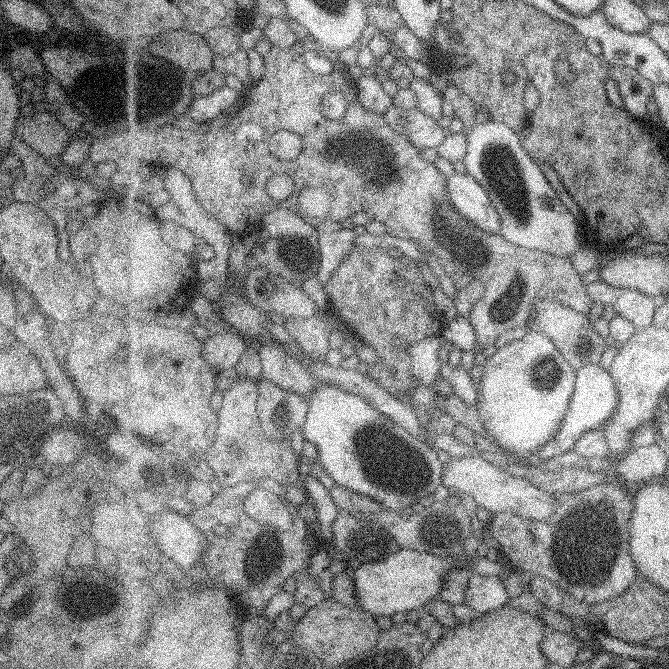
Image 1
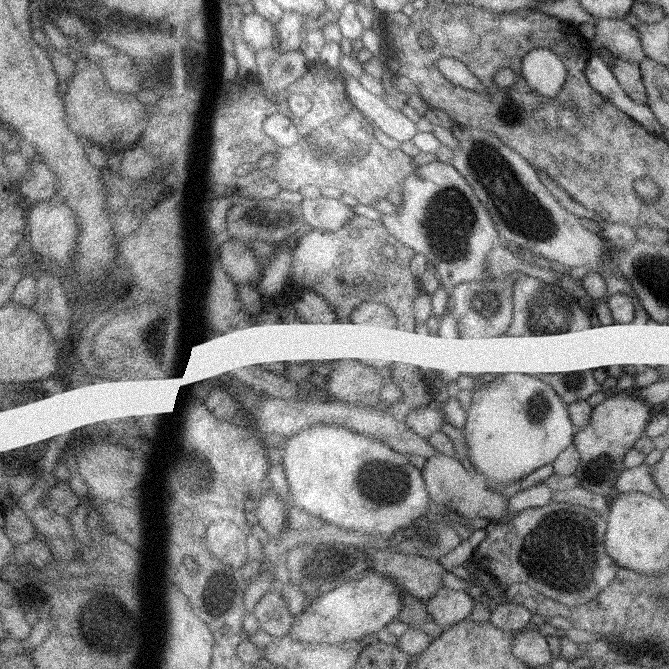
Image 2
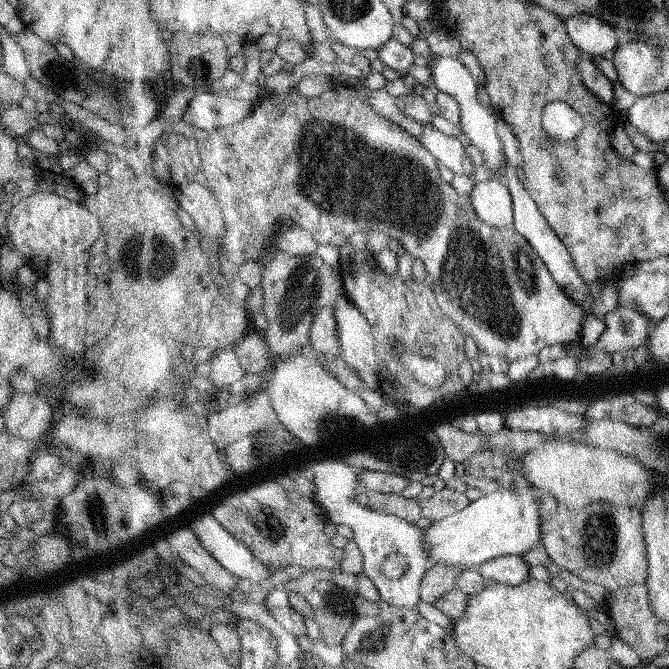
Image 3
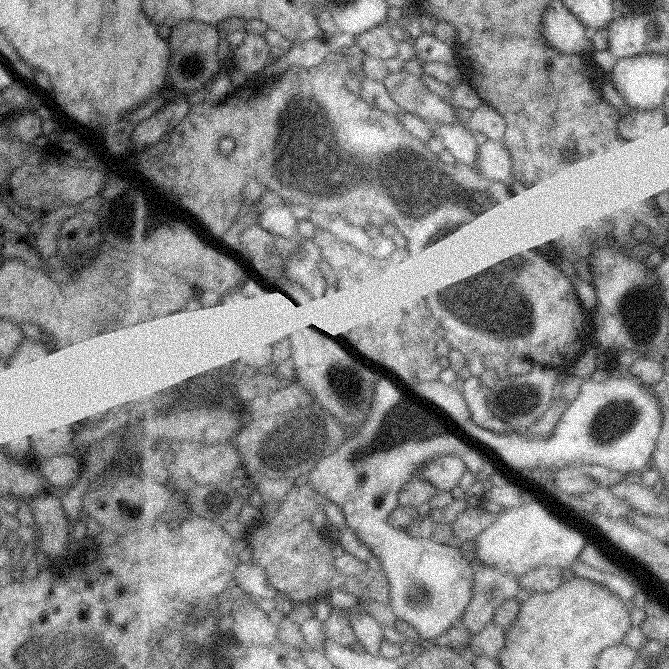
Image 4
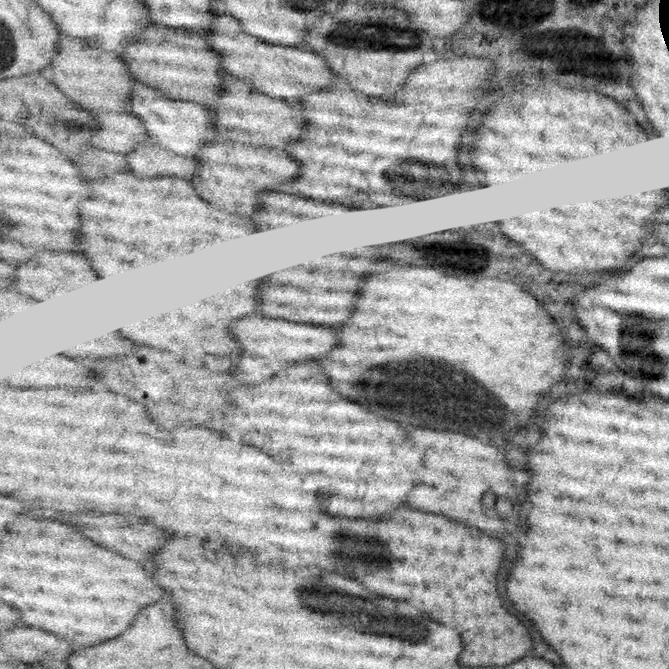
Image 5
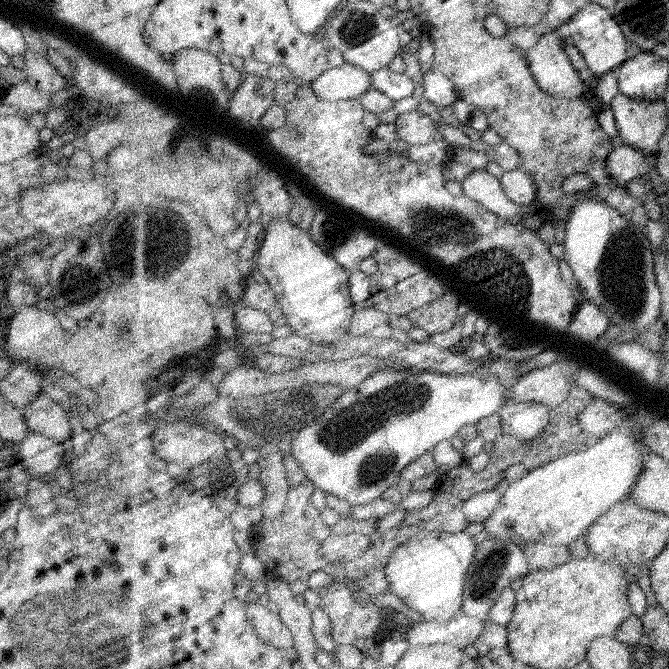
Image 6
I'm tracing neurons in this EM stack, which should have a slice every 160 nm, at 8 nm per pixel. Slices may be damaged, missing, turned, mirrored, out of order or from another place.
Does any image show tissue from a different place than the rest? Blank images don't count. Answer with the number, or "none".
5

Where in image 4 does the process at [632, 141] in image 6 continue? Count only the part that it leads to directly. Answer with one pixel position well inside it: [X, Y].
[645, 81]

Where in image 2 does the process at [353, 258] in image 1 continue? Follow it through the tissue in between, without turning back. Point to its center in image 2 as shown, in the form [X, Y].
[366, 261]

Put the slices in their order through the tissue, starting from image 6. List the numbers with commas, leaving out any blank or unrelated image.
6, 4, 3, 1, 2

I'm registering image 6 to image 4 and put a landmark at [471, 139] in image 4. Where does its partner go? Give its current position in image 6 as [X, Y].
[474, 174]

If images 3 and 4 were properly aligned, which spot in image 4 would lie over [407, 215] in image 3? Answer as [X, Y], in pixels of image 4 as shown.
[388, 194]

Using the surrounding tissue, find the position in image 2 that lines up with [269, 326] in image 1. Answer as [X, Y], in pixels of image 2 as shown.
[231, 302]

